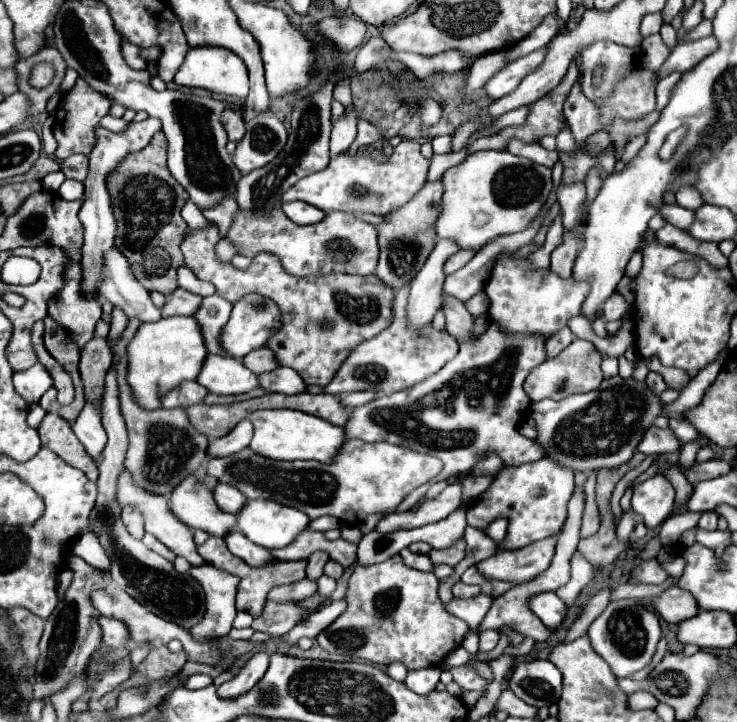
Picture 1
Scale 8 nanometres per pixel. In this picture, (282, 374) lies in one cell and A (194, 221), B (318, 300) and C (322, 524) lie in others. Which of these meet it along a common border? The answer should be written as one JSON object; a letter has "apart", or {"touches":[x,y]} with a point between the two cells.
{"A":"apart","B":{"touches":[295,371]},"C":"apart"}

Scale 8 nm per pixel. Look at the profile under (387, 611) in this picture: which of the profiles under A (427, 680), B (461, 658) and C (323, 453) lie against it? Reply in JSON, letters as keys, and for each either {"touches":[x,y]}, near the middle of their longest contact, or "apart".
{"A":{"touches":[423,667]},"B":{"touches":[448,654]},"C":"apart"}

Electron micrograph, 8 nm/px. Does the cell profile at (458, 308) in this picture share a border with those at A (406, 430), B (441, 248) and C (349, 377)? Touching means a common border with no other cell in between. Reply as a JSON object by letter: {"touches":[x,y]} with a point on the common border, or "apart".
{"A":{"touches":[465,339]},"B":{"touches":[441,299]},"C":{"touches":[451,335]}}

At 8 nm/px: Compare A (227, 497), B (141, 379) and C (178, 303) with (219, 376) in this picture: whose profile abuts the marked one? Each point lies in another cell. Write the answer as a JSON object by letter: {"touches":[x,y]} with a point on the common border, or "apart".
{"A":"apart","B":{"touches":[202,365]},"C":"apart"}

